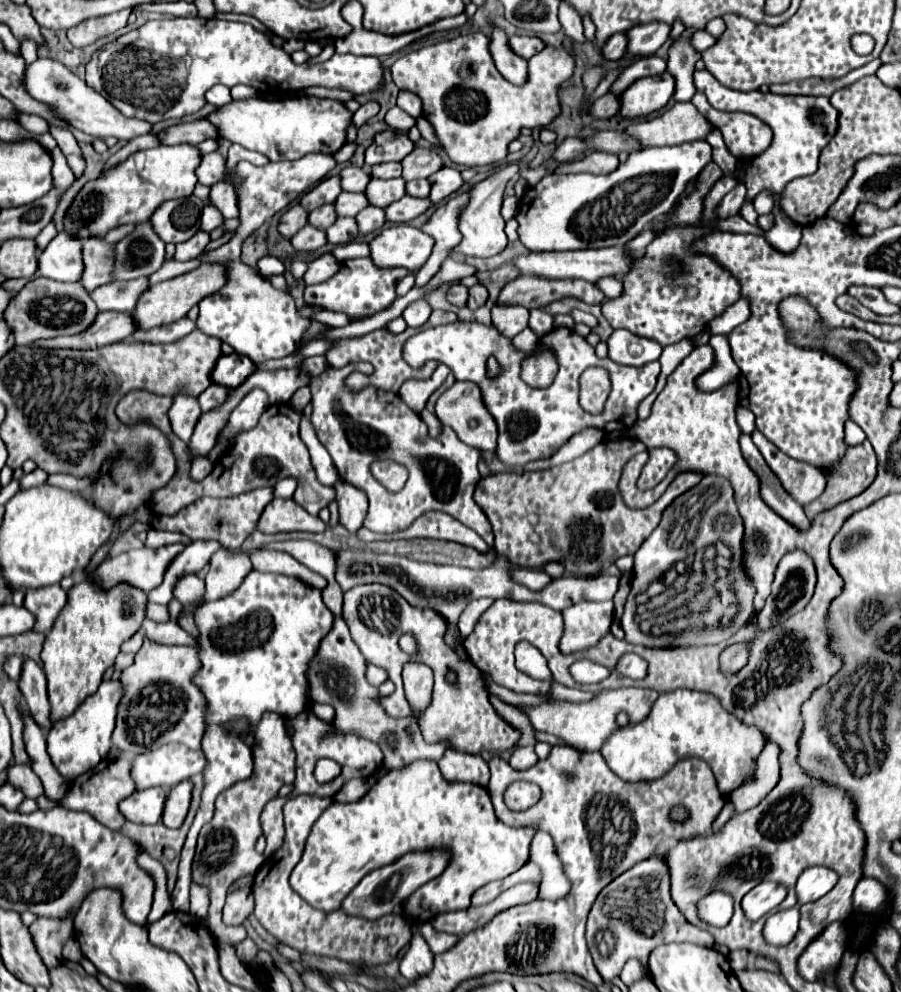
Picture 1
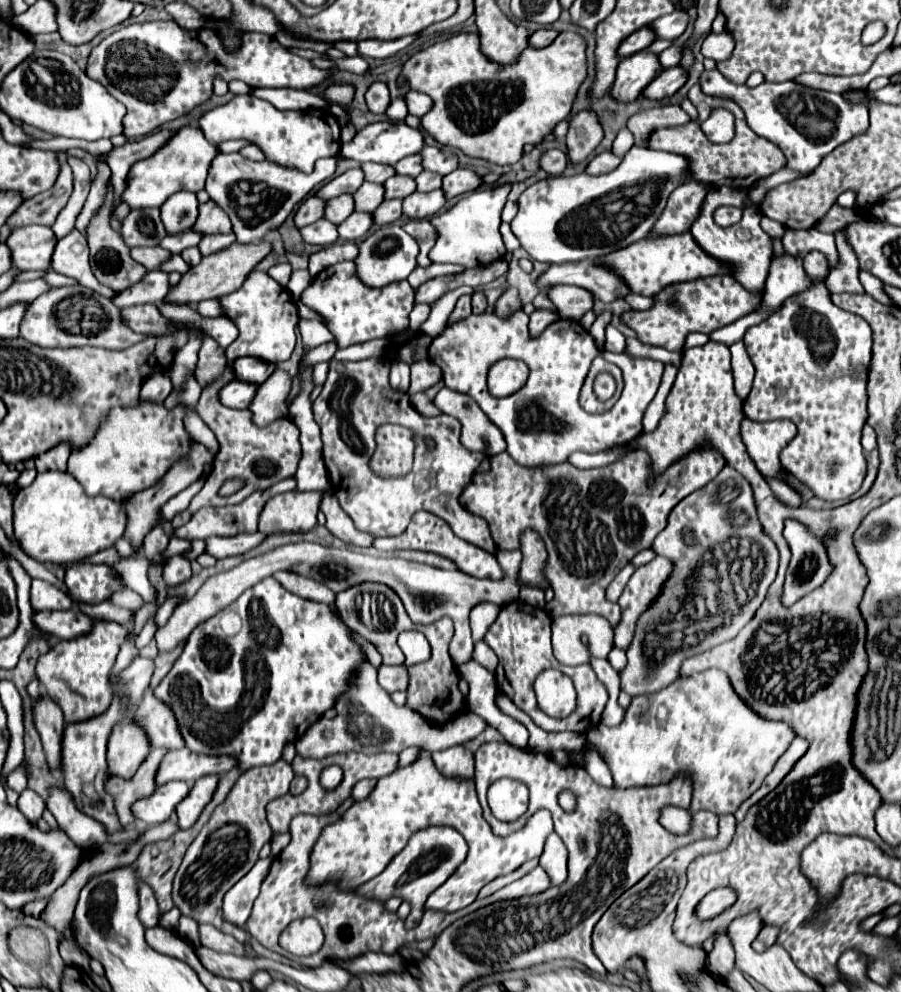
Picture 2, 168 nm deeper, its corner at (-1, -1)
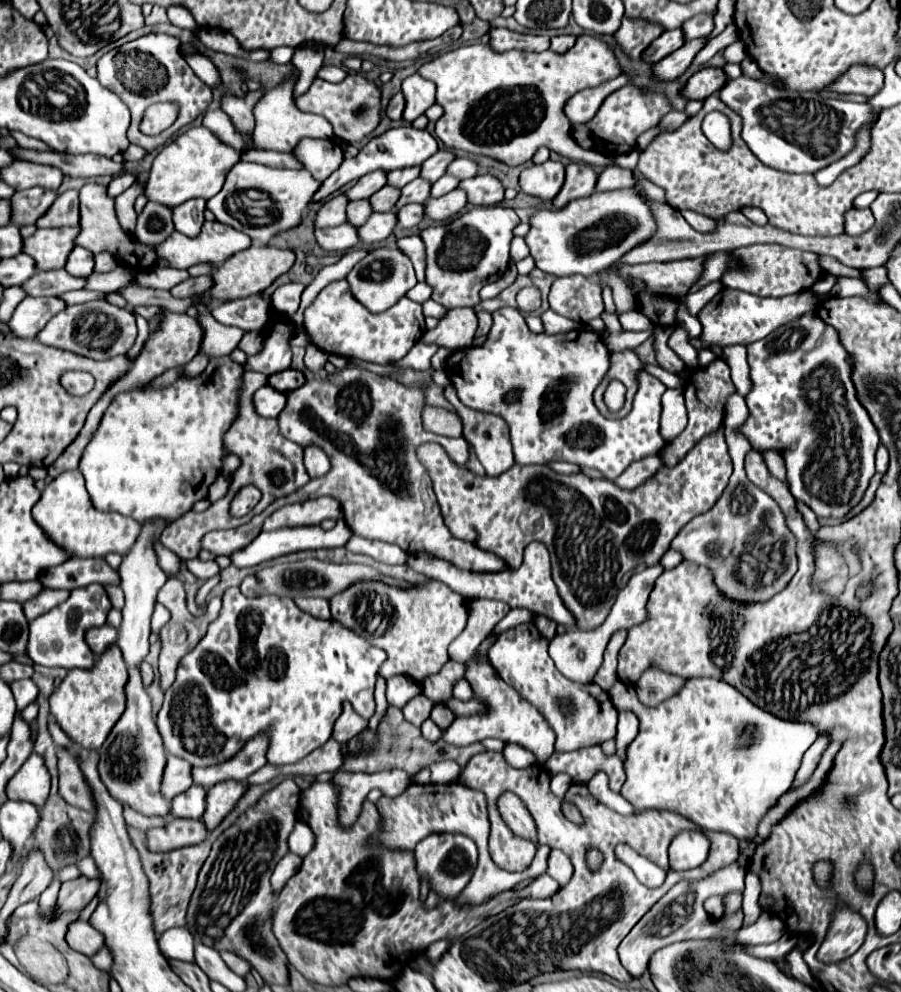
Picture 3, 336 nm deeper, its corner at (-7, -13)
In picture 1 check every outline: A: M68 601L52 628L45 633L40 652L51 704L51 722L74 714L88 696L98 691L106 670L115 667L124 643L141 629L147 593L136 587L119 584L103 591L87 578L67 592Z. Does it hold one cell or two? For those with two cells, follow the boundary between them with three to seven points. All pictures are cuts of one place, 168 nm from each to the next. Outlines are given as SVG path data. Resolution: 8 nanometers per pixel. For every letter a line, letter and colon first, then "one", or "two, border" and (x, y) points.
A: one

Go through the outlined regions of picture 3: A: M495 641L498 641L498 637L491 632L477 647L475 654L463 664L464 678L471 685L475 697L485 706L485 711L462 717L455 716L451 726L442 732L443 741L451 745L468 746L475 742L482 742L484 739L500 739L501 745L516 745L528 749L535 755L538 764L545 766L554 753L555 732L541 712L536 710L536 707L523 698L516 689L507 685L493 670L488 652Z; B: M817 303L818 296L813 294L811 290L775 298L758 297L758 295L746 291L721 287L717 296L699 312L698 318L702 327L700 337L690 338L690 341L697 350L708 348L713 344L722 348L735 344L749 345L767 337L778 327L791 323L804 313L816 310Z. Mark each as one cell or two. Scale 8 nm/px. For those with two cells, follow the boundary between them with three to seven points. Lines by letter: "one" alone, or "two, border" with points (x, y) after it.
A: one
B: one

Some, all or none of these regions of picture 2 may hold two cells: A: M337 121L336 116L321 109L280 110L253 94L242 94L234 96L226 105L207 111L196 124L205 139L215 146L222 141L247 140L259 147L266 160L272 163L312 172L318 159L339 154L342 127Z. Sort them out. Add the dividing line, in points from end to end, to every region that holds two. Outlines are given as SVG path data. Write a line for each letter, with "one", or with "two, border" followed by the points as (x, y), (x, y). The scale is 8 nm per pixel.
A: one

